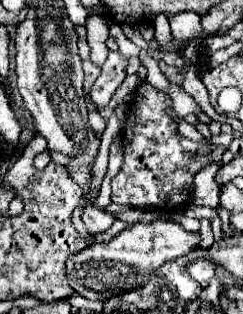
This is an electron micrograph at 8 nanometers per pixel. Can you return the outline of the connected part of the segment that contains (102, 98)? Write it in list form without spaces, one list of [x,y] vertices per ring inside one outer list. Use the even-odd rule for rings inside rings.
[[[111,51],[107,57],[107,69],[101,69],[101,75],[91,87],[91,97],[99,107],[105,107],[111,101],[113,93],[125,79],[125,69],[127,57],[123,57],[119,51]]]

